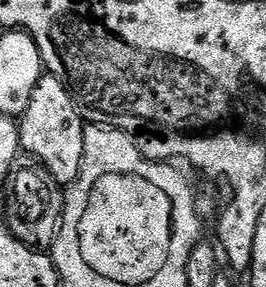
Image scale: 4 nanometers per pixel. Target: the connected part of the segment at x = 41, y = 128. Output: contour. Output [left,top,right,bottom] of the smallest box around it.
[17,75,85,187]

